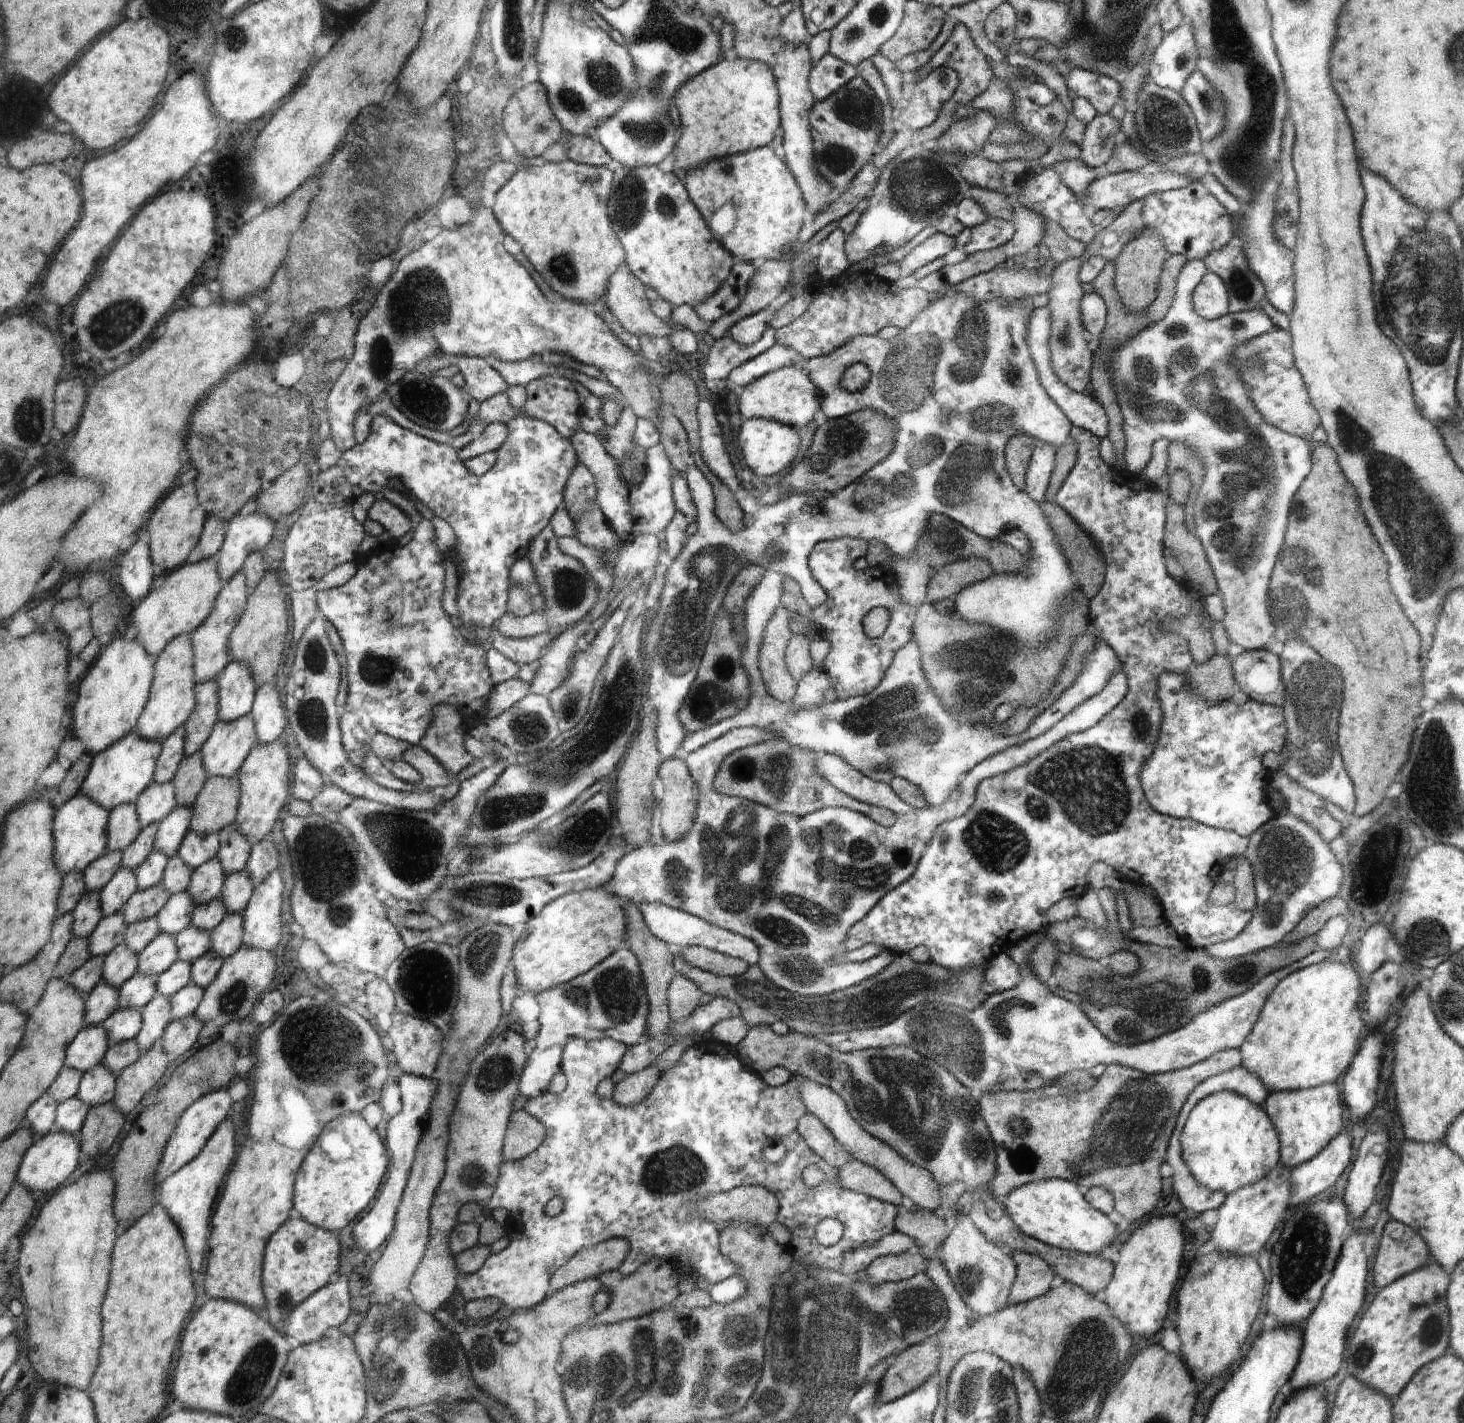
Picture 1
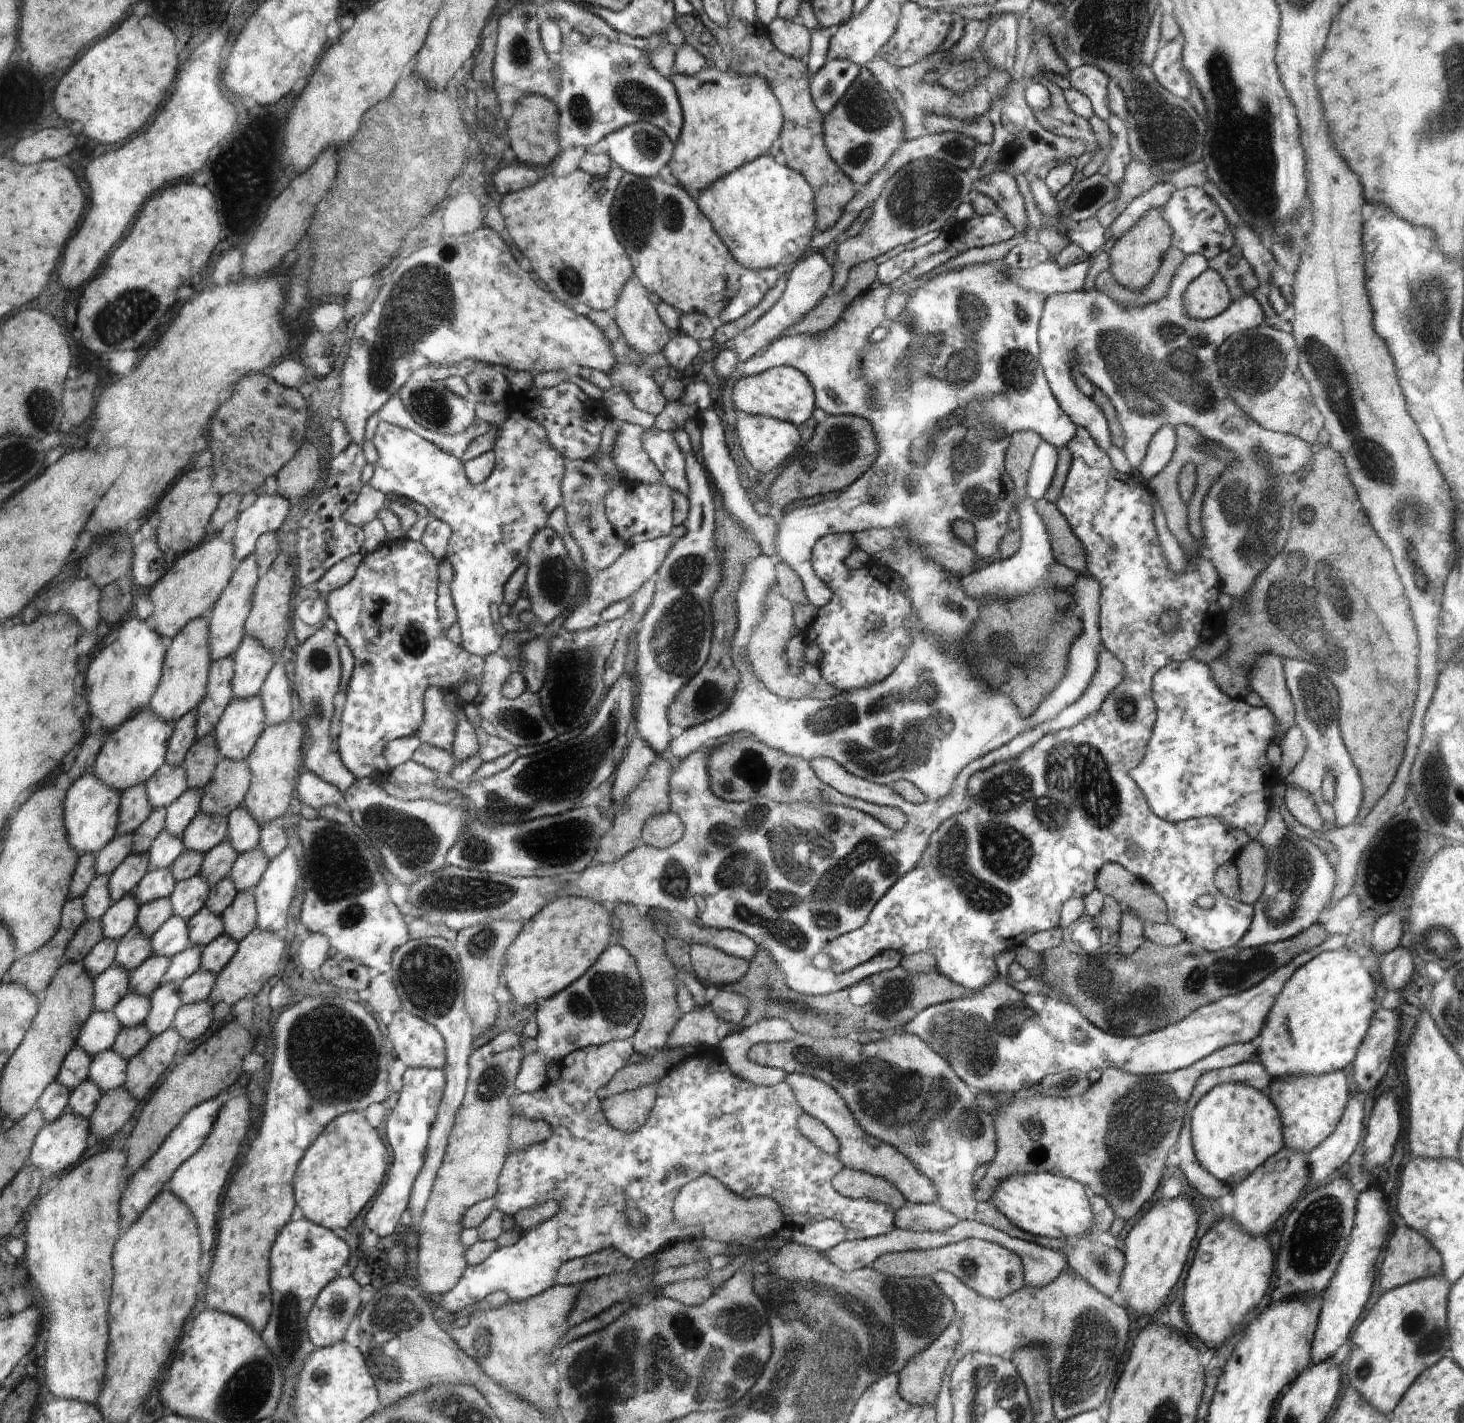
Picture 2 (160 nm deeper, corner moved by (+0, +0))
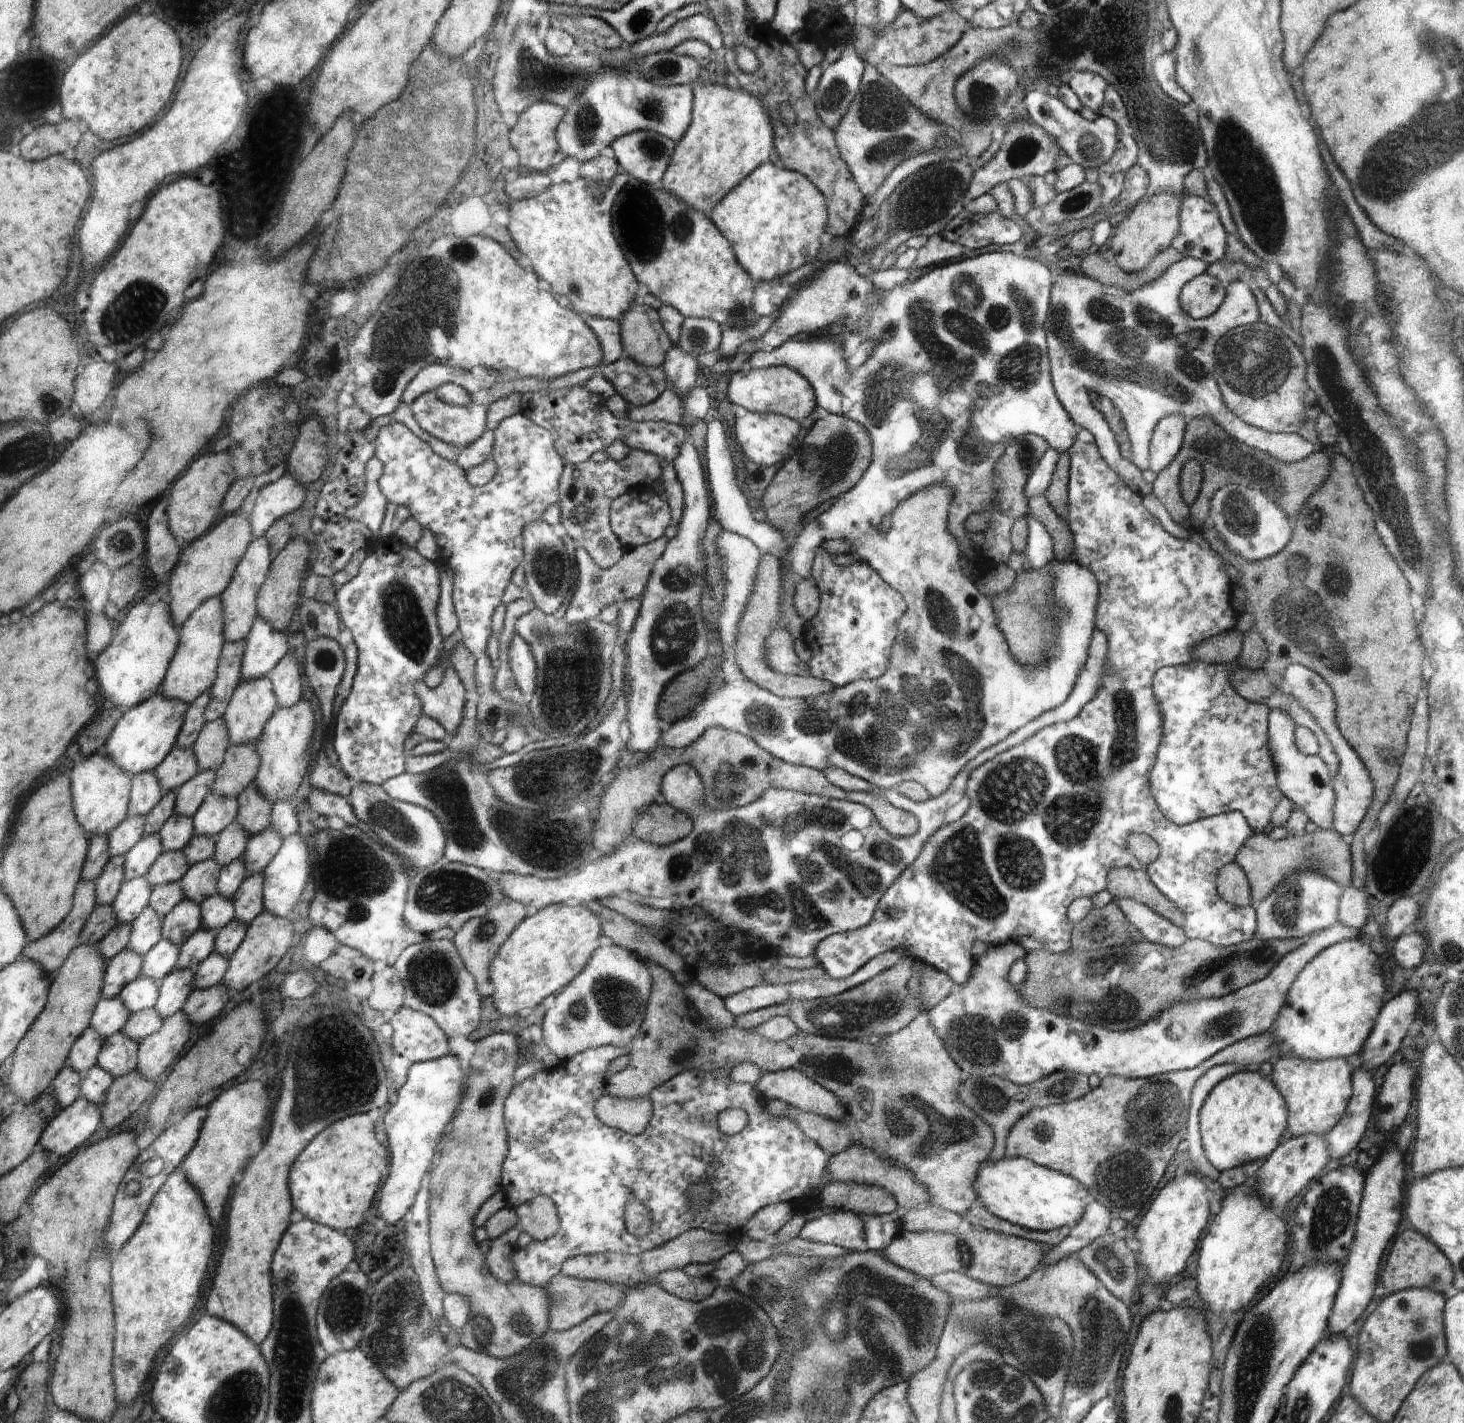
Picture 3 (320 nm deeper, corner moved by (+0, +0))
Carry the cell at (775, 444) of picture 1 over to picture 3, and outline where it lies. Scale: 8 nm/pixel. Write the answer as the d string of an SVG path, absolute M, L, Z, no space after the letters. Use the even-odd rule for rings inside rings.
M748 411L742 418L736 419L735 432L748 459L761 466L775 466L782 464L784 460L788 460L788 456L792 457L795 454L796 448L792 448L792 442L796 440L800 432L800 424L782 414L760 414Z

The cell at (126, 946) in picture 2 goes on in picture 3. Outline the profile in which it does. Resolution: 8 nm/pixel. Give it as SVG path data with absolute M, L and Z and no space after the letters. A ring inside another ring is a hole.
M146 907L136 920L131 922L126 950L136 952L138 956L146 955L146 952L161 940L164 917L165 915L158 914L152 907Z

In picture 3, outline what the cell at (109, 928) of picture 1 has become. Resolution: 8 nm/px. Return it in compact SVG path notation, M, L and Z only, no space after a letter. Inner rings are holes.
M136 877L123 882L114 902L111 904L118 924L130 923L149 906L153 884L145 877Z

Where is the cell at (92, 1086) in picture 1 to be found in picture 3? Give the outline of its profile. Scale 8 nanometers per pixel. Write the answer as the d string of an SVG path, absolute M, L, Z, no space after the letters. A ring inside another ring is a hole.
M121 1032L105 1038L98 1054L97 1064L114 1078L126 1076L137 1069L138 1044Z

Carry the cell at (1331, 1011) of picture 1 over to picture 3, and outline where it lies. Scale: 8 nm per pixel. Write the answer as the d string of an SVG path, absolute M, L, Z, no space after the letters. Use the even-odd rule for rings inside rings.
M1359 935L1326 948L1300 970L1288 990L1286 1001L1282 1004L1282 1009L1271 1029L1272 1042L1276 1044L1280 1056L1292 1054L1300 1060L1322 1062L1322 1060L1332 1060L1332 1058L1347 1058L1362 1049L1385 1004L1383 998L1386 994L1385 983L1379 972L1380 951L1381 947L1376 944L1376 940L1372 942L1364 940Z

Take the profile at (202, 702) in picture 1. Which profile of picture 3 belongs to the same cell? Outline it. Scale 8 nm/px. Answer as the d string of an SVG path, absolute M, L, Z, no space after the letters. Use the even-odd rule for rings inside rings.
M226 641L223 644L217 677L211 686L210 702L204 711L205 722L225 714L230 697L241 678L241 662L245 651L244 641Z

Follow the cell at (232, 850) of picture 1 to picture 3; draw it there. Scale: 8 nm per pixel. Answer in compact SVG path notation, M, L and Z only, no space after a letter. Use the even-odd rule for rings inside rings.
M250 784L237 798L240 810L236 820L249 832L250 836L266 832L270 827L273 804L264 800L264 796L254 784Z

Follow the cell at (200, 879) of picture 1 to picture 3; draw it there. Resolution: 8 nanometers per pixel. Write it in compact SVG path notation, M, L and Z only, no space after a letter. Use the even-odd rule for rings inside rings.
M237 820L231 822L216 835L213 859L222 868L238 857L242 857L249 838L249 832Z

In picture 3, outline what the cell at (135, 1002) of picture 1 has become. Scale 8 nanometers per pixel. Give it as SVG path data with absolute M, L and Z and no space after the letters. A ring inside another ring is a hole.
M161 938L154 948L150 948L143 956L142 969L138 978L152 978L160 982L164 976L173 972L176 969L179 946L176 942L170 942L168 938Z

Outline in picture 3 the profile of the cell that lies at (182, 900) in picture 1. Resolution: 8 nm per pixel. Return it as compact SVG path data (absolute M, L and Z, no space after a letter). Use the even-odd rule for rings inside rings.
M212 858L193 864L180 879L186 899L200 904L217 893L221 866Z

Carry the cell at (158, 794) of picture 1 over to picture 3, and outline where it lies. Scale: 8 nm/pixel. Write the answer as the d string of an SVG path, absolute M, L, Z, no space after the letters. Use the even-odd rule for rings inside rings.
M175 746L155 768L155 772L166 790L176 790L199 773L193 749Z

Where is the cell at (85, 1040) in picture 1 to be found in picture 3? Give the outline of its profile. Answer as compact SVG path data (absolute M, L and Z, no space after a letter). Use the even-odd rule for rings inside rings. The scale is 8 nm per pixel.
M118 996L102 998L102 1001L98 1002L97 1009L94 1010L93 1022L90 1022L92 1024L90 1028L100 1038L110 1038L110 1036L122 1031L130 1016L130 1012L126 1010L126 1006L120 1002Z

